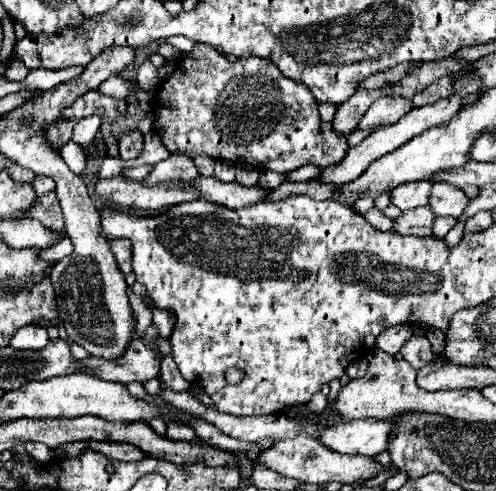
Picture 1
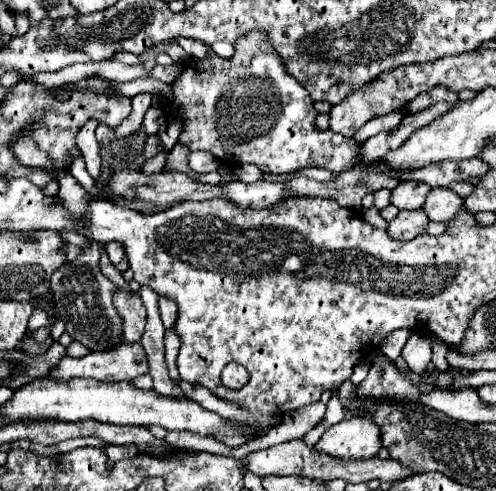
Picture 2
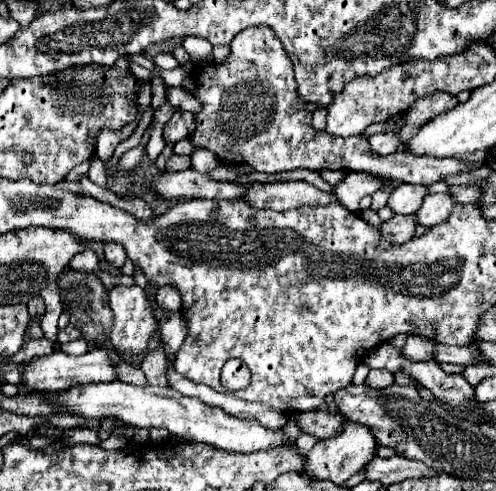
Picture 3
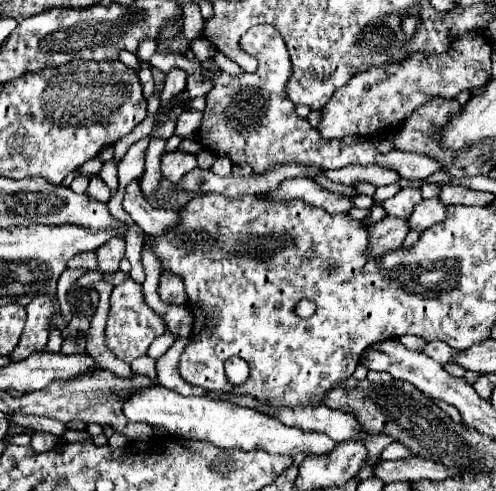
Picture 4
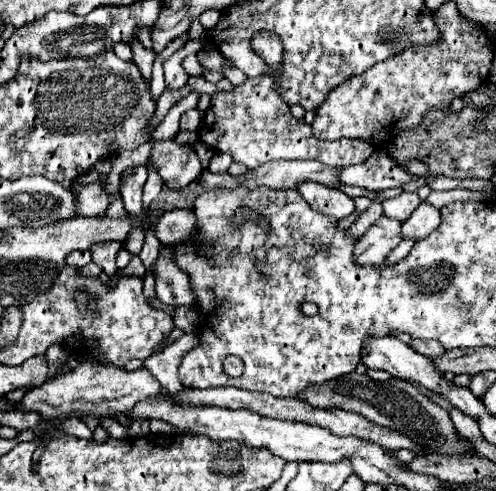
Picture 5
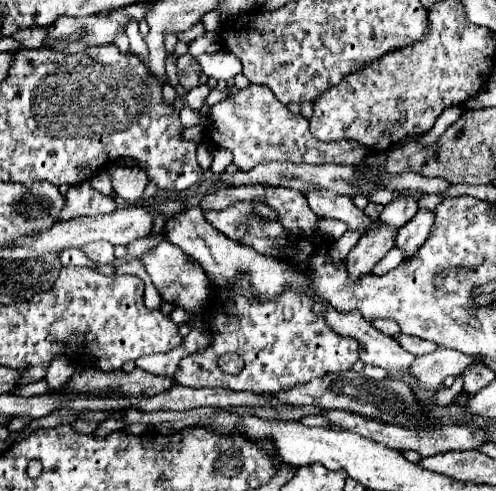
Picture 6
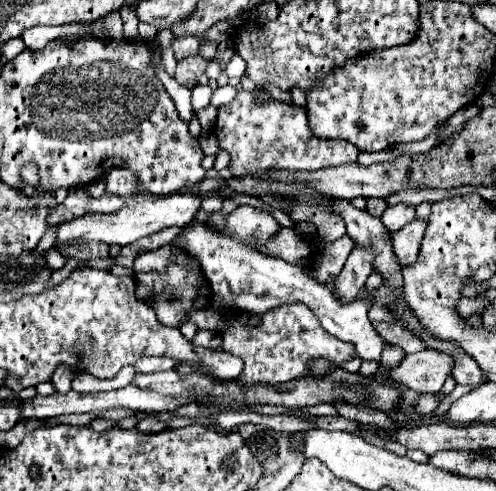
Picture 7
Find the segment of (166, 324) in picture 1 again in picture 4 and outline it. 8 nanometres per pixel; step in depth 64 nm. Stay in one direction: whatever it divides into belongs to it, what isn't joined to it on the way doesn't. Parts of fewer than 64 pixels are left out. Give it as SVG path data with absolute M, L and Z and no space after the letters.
M168 272L160 274L158 294L160 294L160 300L166 304L186 304L188 302L188 296L184 292L184 282L180 280L180 276L168 276Z

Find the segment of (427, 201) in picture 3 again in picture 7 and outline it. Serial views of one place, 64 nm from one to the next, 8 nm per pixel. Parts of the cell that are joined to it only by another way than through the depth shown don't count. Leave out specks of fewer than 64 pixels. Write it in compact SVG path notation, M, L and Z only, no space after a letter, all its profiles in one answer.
M414 220L414 222L406 224L404 228L392 232L392 246L398 256L400 266L412 266L416 262L426 226L428 226L428 222Z

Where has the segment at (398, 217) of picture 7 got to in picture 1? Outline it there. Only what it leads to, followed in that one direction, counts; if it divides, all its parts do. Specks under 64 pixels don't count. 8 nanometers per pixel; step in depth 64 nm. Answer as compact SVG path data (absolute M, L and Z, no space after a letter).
M418 180L416 184L400 184L396 192L390 192L390 200L400 210L410 210L428 204L432 184L428 180Z

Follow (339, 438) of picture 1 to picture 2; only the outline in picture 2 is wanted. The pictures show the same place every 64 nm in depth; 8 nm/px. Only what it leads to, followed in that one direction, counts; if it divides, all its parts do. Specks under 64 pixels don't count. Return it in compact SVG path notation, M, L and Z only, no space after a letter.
M344 418L330 426L314 448L340 460L372 458L382 448L380 428L370 418Z

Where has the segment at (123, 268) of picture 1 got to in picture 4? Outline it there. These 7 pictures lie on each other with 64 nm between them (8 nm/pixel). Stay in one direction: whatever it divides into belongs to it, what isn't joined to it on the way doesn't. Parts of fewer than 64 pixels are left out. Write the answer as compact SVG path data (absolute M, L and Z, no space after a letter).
M112 238L104 246L96 248L94 252L98 258L98 268L104 274L114 274L114 272L118 272L120 260L124 258L124 240Z

